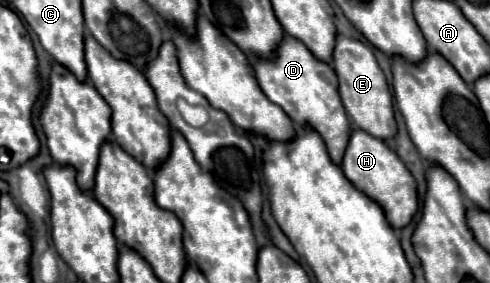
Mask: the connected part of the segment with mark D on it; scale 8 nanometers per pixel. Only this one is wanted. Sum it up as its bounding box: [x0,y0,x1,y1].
[254,35,352,165]

